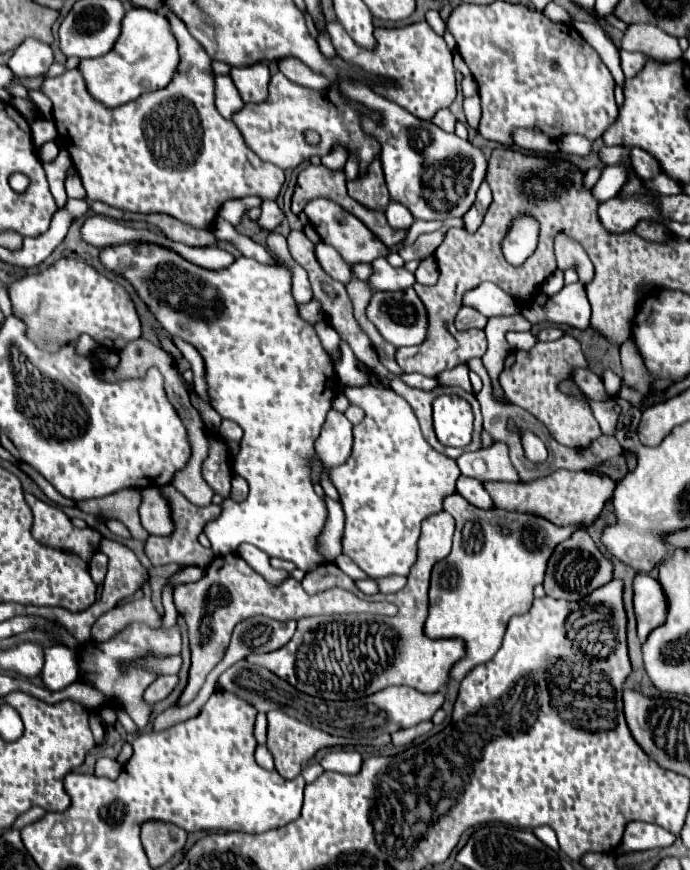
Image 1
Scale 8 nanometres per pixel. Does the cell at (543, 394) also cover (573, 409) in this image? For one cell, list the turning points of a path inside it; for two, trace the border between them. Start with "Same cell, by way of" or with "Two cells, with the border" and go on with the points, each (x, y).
Same cell, by way of (553, 404)

